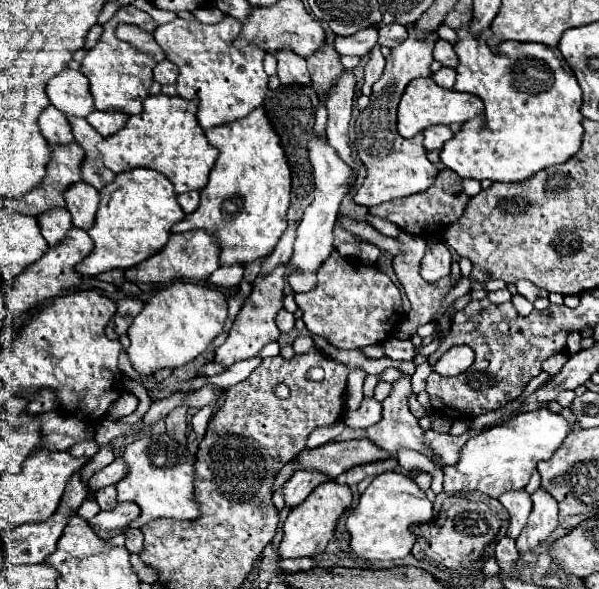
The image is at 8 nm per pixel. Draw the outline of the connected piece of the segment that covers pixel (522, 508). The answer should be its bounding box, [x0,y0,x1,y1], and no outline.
[499,490,531,538]

